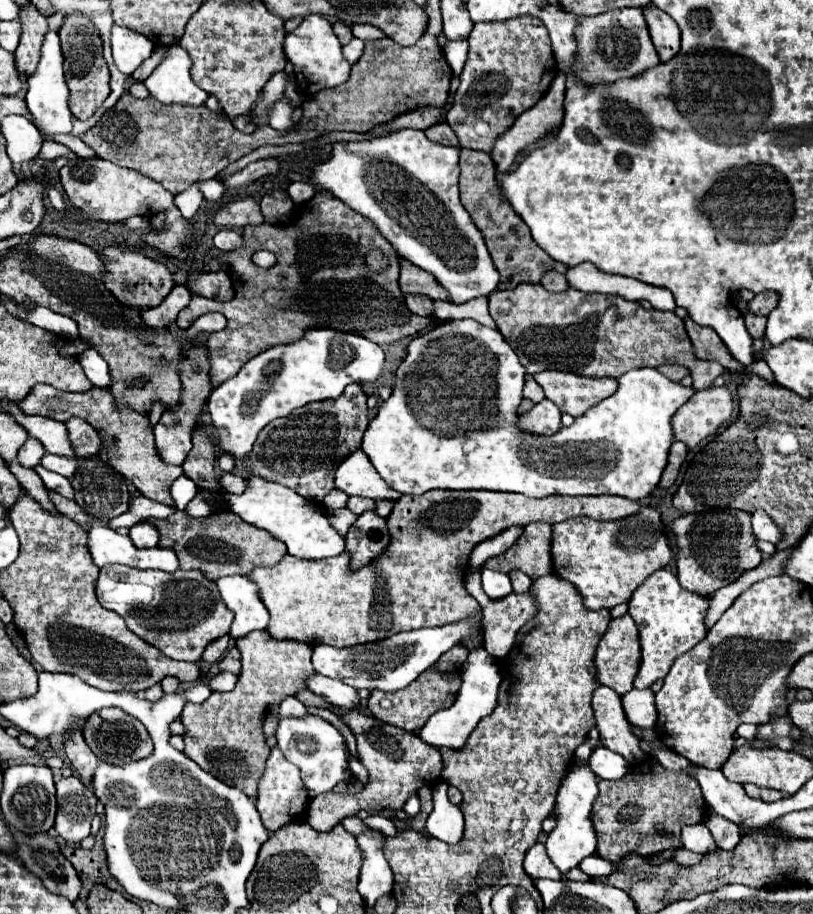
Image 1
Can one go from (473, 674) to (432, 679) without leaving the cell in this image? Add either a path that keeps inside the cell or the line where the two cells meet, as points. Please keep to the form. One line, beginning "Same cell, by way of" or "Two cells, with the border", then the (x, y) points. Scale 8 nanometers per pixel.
Two cells, with the border (417, 732), (429, 722), (429, 718), (433, 714), (440, 713), (442, 709), (447, 709), (454, 704), (463, 679), (460, 669)

